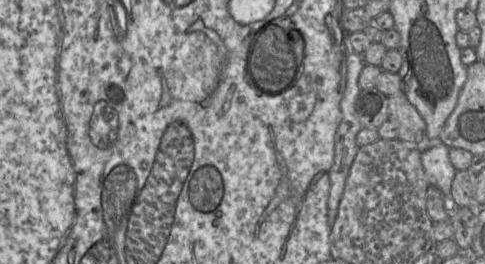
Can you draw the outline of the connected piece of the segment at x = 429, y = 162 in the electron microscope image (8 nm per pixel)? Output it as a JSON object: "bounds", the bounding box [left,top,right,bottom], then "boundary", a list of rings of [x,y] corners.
{"bounds":[421,141,457,199],"boundary":[[[437,141],[435,146],[421,152],[421,162],[428,184],[439,188],[448,199],[457,172],[449,159],[449,149]]]}

